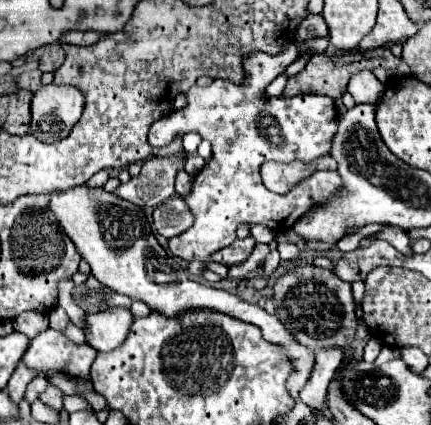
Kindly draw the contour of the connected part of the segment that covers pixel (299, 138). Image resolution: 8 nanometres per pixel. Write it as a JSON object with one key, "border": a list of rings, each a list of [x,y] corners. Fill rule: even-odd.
{"border":[[[293,40],[281,54],[275,56],[247,56],[245,84],[237,86],[229,80],[213,80],[201,88],[191,86],[187,106],[171,110],[153,122],[149,130],[149,144],[159,148],[171,144],[173,138],[185,132],[197,132],[213,146],[213,156],[207,160],[203,172],[193,180],[185,202],[195,218],[193,226],[169,240],[173,256],[183,260],[207,260],[209,254],[233,244],[237,226],[265,224],[271,230],[289,230],[311,206],[327,202],[339,188],[338,172],[316,171],[303,178],[287,194],[275,194],[261,182],[259,168],[263,162],[313,162],[329,154],[331,140],[337,132],[337,110],[329,96],[265,96],[265,88],[285,72],[285,68],[299,58],[299,42]],[[334,174],[334,175],[329,175]],[[199,256],[199,258],[197,258]]]}

